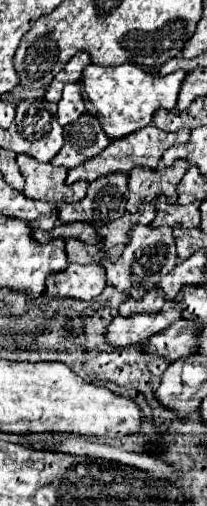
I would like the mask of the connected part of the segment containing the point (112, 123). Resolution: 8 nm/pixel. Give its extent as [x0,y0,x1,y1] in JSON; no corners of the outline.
[80,64,186,140]

